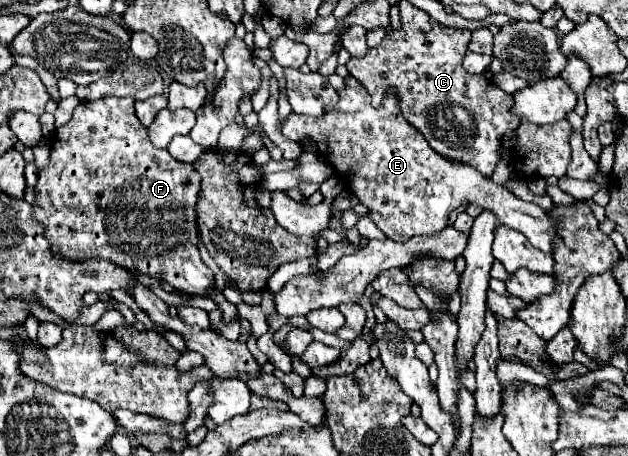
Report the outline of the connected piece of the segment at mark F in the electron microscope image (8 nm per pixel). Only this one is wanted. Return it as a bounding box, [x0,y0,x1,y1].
[32,97,214,295]

